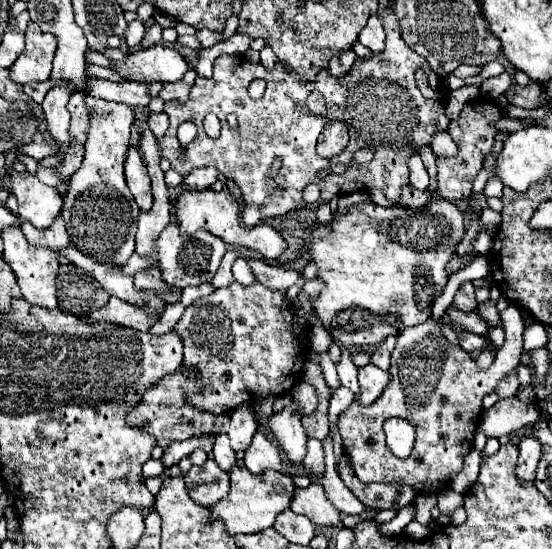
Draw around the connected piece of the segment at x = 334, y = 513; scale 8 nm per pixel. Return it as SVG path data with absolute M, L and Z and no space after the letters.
M312 482L308 488L296 488L296 496L292 496L292 512L308 516L318 526L338 526L340 510L332 506L332 502L324 496L320 484Z

